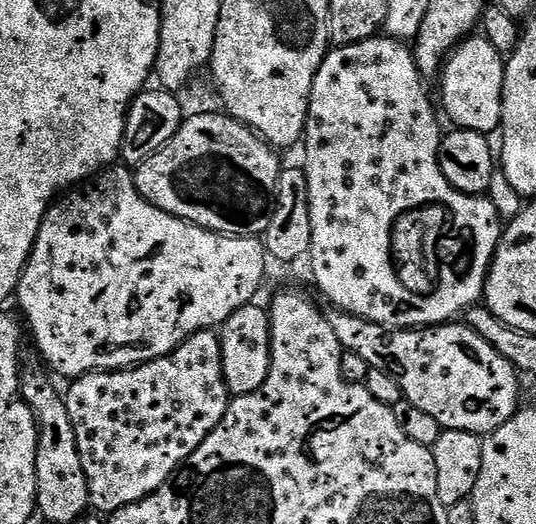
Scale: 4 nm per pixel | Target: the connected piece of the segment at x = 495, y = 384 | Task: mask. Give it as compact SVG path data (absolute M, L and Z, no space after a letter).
M340 309L328 310L326 316L344 351L352 351L357 353L357 357L365 357L371 369L387 371L389 377L393 377L393 381L401 385L404 399L417 405L417 409L430 413L448 431L468 431L486 437L505 425L505 421L512 419L516 411L520 410L520 372L509 361L505 361L505 357L501 357L501 353L497 353L497 349L493 349L489 341L485 341L484 337L463 321L448 321L422 329L388 329Z

